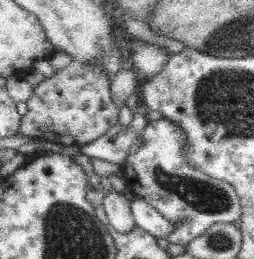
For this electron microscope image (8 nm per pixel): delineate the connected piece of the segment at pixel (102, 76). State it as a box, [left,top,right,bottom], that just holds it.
[20,60,121,146]

